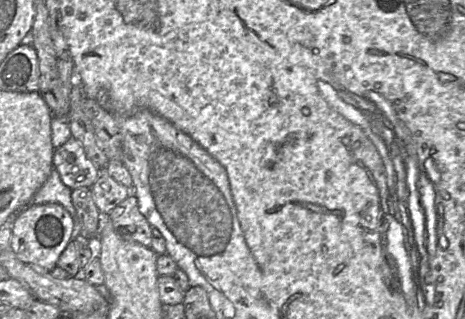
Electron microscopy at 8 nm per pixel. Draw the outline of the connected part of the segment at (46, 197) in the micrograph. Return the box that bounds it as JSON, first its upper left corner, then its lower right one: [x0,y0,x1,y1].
[24,168,80,234]

